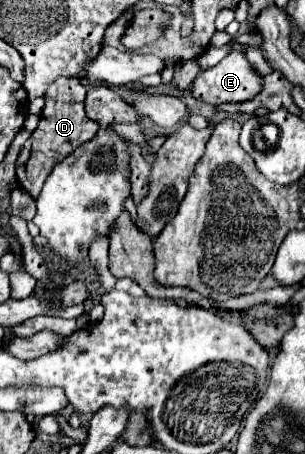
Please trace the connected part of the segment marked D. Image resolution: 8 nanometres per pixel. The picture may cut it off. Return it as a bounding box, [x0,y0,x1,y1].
[16,77,98,199]

